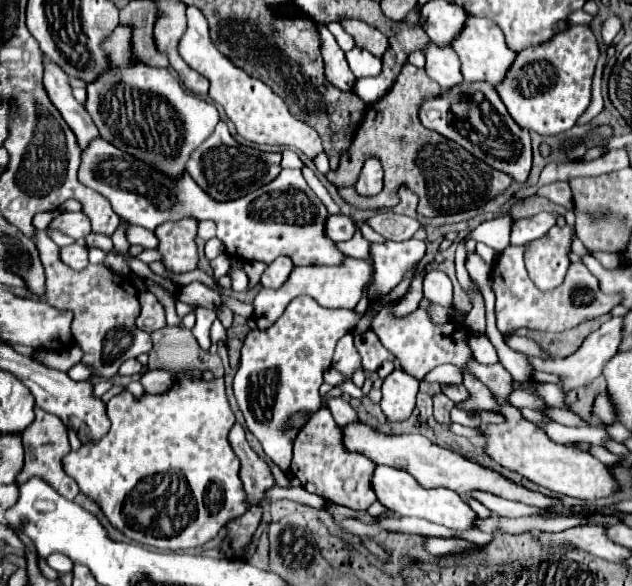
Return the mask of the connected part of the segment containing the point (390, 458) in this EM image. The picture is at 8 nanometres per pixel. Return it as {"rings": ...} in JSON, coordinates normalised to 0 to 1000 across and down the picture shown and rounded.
{"rings":[[[560,718],[538,732],[541,732],[541,759],[547,770],[554,770],[554,773],[563,770],[563,773],[582,780],[585,787],[592,787],[595,794],[617,794],[617,797],[636,800],[636,804],[649,807],[674,834],[703,831],[703,834],[722,838],[725,845],[759,834],[759,838],[775,838],[797,852],[810,852],[810,855],[823,855],[823,858],[835,858],[835,862],[848,862],[848,865],[873,865],[873,862],[883,865],[886,862],[880,852],[870,852],[858,841],[816,828],[778,800],[759,797],[756,790],[741,787],[718,770],[709,770],[690,756],[680,756],[671,742],[661,742],[661,739],[658,742],[611,742],[598,729],[573,722],[573,718]]]}

